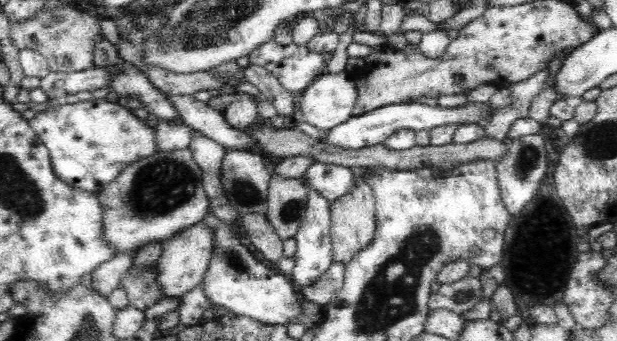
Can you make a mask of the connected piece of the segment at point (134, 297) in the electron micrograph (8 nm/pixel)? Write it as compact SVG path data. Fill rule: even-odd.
M150 265L145 271L136 271L130 267L120 279L121 286L128 295L129 306L138 308L140 311L146 311L151 308L160 298L163 298L160 283L156 281L158 269L156 265Z

